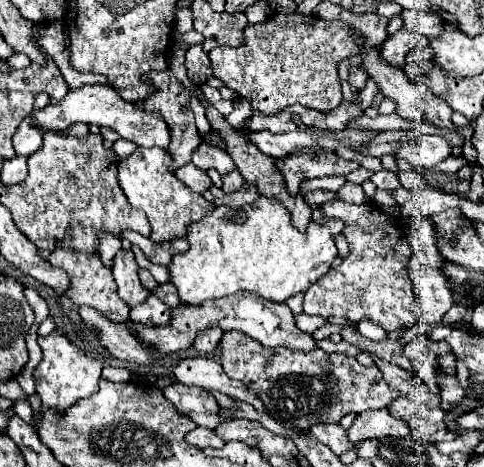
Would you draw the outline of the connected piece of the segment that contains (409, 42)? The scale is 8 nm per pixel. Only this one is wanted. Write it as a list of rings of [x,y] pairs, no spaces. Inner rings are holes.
[[[401,27],[397,33],[389,35],[385,39],[385,43],[381,45],[381,59],[385,63],[389,63],[391,67],[401,69],[405,65],[405,57],[409,53],[409,49],[425,47],[427,43],[429,43],[427,37],[417,35],[415,31],[405,31],[405,27]]]

